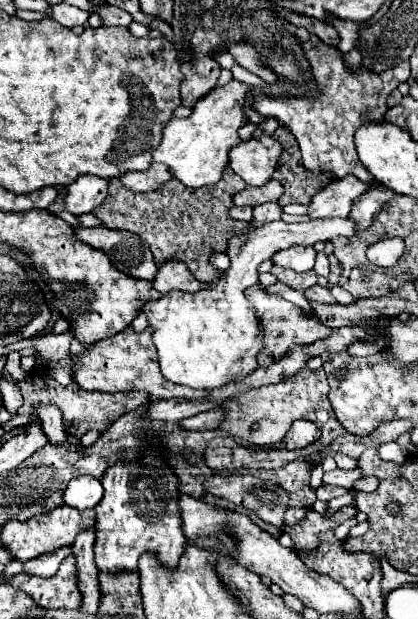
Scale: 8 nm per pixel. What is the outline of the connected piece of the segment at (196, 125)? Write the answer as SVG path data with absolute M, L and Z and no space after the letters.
M231 81L223 87L215 87L193 107L193 115L187 119L171 119L163 129L163 141L153 151L153 161L169 167L171 175L185 187L199 189L205 185L215 185L227 167L227 151L241 139L237 129L247 123L241 105L249 97L249 85L241 81Z

